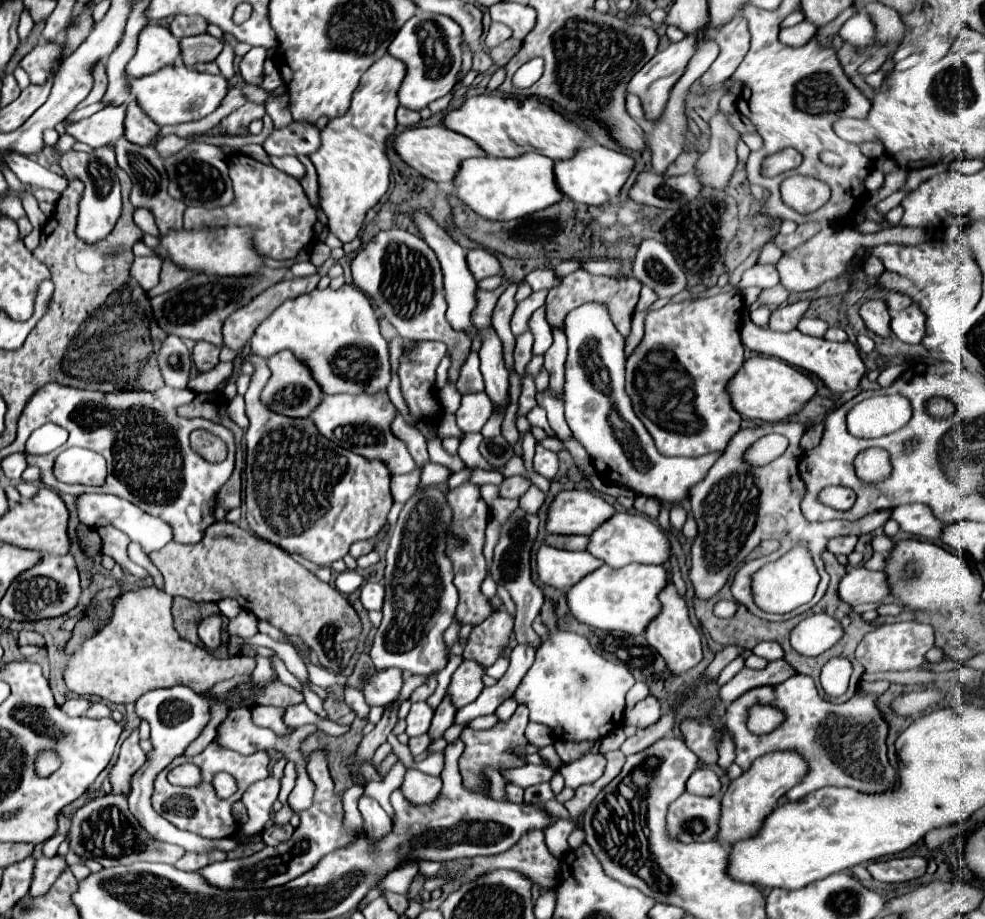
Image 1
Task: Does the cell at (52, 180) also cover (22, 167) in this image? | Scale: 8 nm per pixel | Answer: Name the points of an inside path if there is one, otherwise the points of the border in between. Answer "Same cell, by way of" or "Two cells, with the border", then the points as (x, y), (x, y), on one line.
Same cell, by way of (37, 175)

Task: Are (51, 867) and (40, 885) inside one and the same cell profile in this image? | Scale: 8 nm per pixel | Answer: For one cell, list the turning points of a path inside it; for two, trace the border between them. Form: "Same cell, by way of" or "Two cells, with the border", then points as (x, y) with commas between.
Same cell, by way of (40, 871)

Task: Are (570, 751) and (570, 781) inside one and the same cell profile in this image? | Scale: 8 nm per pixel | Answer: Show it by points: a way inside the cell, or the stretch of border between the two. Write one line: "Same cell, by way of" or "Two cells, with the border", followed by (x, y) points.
Two cells, with the border (564, 764), (569, 764), (571, 762), (579, 760), (586, 754), (595, 755), (600, 752)

